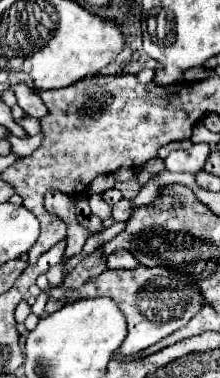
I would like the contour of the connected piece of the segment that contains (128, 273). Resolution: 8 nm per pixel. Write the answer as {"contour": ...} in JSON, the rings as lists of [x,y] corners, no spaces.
{"contour":[[[138,266],[136,270],[104,270],[100,276],[92,278],[78,290],[52,288],[50,296],[54,300],[70,300],[70,302],[80,298],[96,298],[96,296],[112,298],[126,316],[126,324],[128,324],[128,336],[120,346],[120,354],[124,356],[138,354],[148,346],[160,342],[168,334],[176,332],[178,328],[186,326],[188,320],[194,316],[194,312],[198,312],[198,308],[204,306],[204,298],[186,276],[162,266],[156,268]]]}

